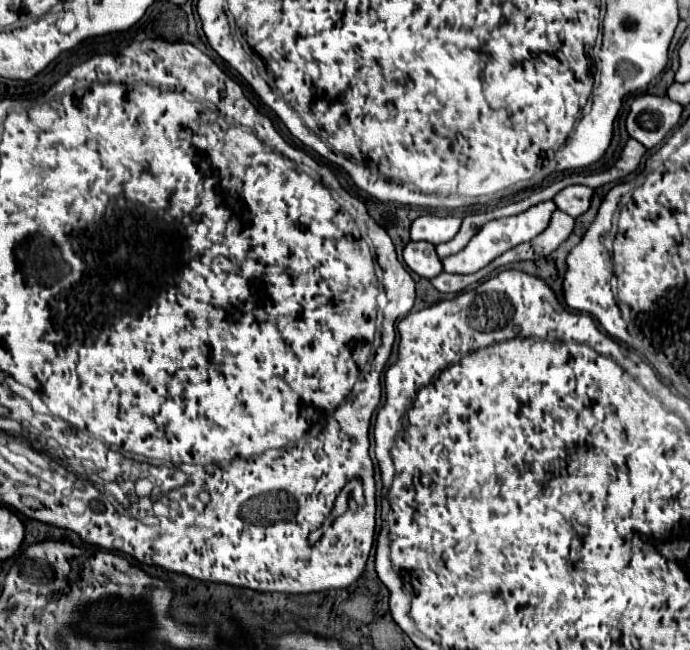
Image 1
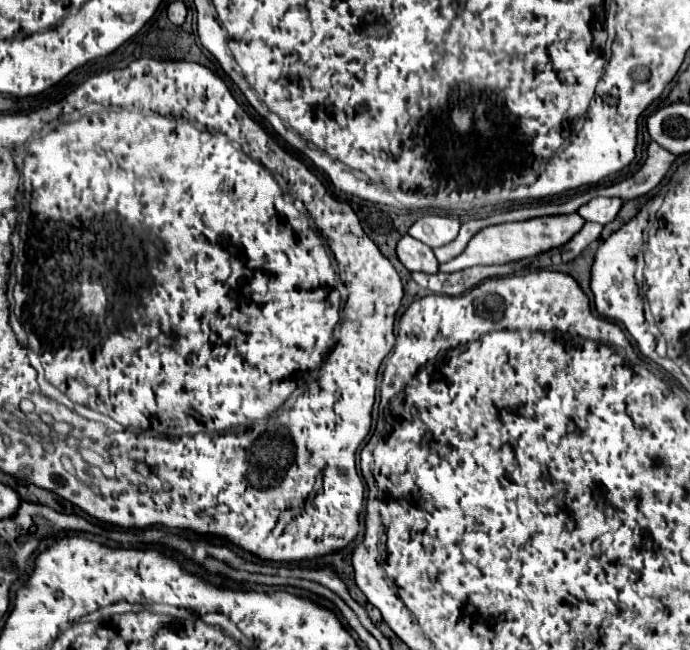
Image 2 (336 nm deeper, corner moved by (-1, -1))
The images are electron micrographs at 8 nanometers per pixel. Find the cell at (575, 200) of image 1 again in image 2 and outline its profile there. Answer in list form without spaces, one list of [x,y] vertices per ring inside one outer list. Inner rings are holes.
[[[596,197],[590,203],[582,205],[578,209],[578,215],[582,215],[586,221],[594,221],[594,223],[606,225],[606,223],[616,219],[616,215],[622,209],[622,205],[624,205],[624,201],[618,199],[618,197],[612,197],[612,199],[610,197]]]

